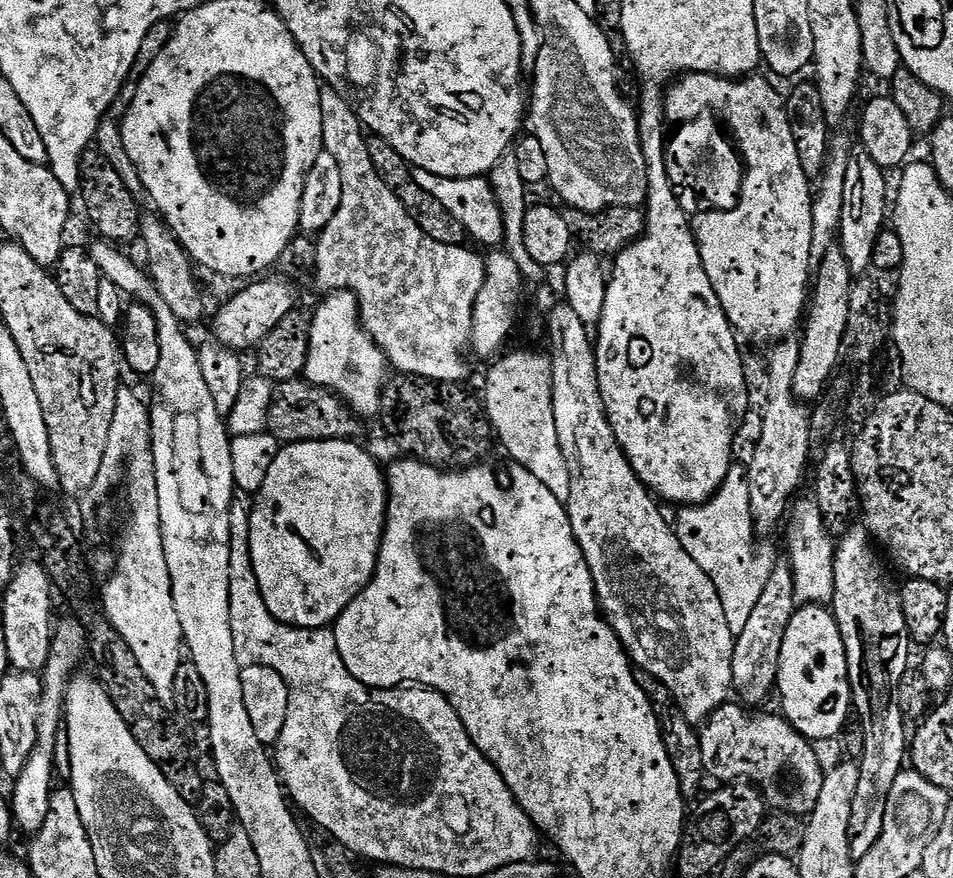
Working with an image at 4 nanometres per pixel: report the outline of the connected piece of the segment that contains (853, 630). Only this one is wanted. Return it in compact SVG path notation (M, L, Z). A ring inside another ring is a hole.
M867 535L847 536L836 546L834 594L830 608L846 646L852 707L855 715L860 715L860 724L864 727L864 753L858 757L860 777L858 790L854 790L852 795L848 831L850 854L853 861L857 861L866 858L870 846L878 842L878 834L882 834L890 786L906 764L905 717L898 707L898 689L902 678L910 671L910 637L897 585L888 581L888 576L876 557L877 549L870 543Z

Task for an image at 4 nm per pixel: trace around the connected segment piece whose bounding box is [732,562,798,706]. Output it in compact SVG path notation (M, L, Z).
M787 562L777 563L773 567L770 578L766 582L766 590L762 590L762 598L758 598L758 606L754 606L754 611L750 614L750 619L742 630L742 634L736 637L734 646L734 658L732 659L732 687L735 695L745 705L760 706L768 695L773 695L776 688L776 675L780 665L780 651L786 630L790 626L790 618L796 612L798 605L794 598L794 578L792 577L792 565Z

